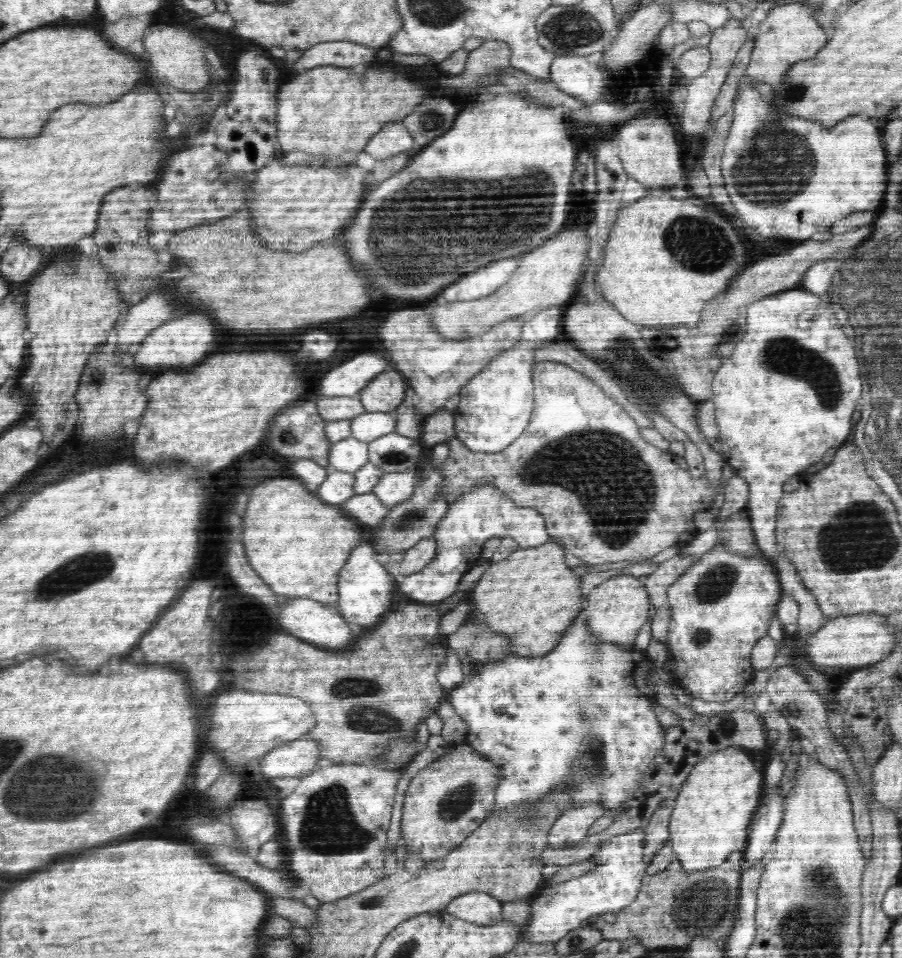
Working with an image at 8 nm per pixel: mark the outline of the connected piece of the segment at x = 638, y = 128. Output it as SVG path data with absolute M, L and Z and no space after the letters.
M637 116L628 122L623 122L620 128L620 142L617 147L626 174L644 184L644 186L662 186L662 188L675 187L682 184L685 179L681 149L674 138L672 126L667 118L654 118L648 120L648 116Z

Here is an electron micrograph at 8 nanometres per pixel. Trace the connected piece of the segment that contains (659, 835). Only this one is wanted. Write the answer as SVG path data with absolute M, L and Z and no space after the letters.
M664 803L663 807L659 808L645 828L643 838L644 862L646 866L650 866L652 858L657 855L657 852L662 848L662 845L667 842L670 837L669 820L673 810L672 803Z

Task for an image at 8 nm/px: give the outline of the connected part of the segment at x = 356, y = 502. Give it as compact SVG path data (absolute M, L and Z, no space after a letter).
M372 492L355 494L350 500L342 502L339 506L366 526L378 526L388 516L391 508L382 503Z

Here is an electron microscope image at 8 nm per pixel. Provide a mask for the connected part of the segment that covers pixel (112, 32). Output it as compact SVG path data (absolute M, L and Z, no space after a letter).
M149 13L135 17L124 17L116 22L106 22L104 36L112 40L116 48L124 48L126 52L134 53L137 57L146 57L144 36L146 28L152 24Z

